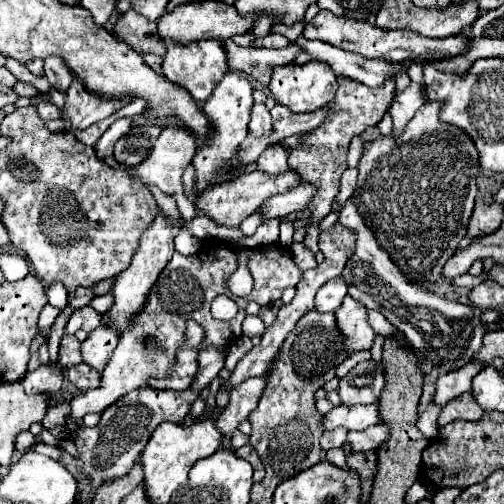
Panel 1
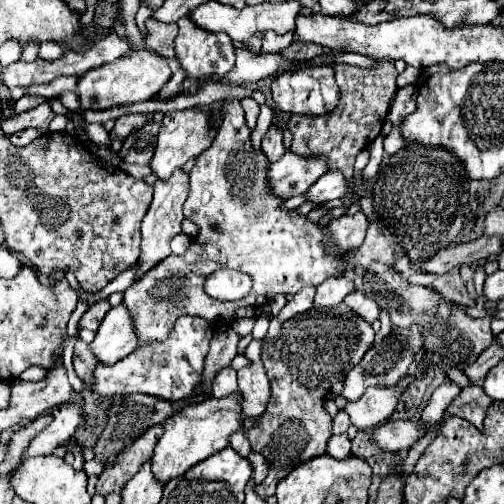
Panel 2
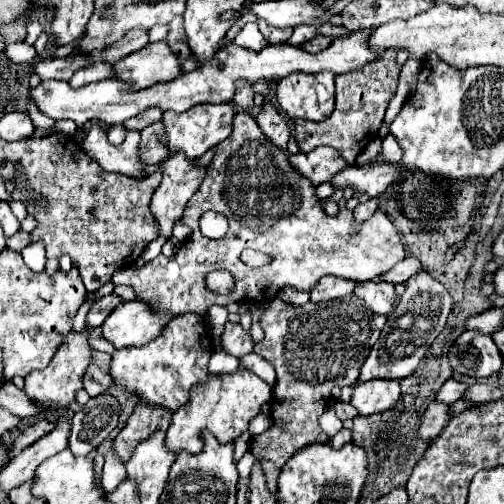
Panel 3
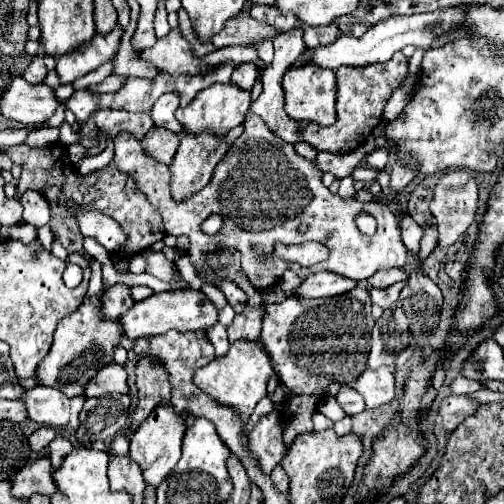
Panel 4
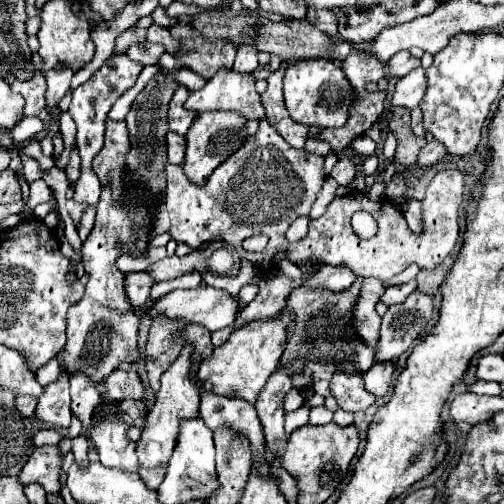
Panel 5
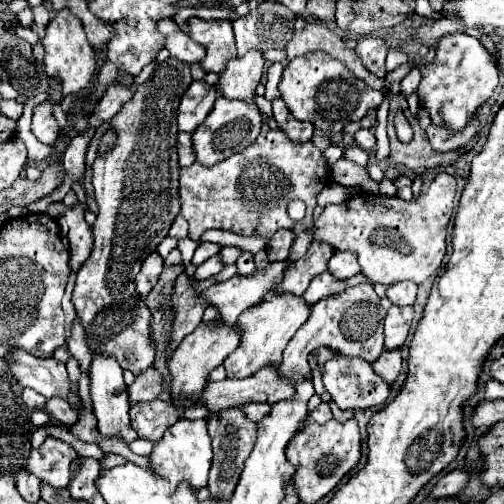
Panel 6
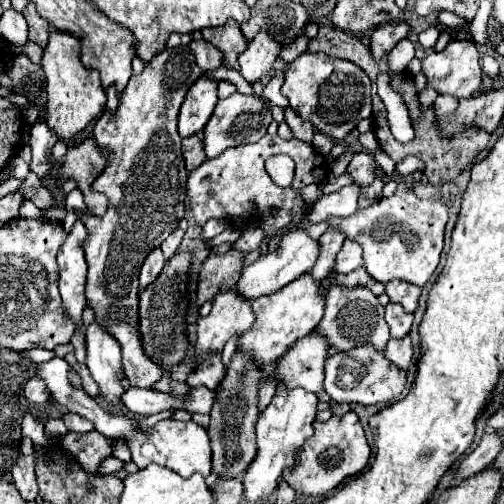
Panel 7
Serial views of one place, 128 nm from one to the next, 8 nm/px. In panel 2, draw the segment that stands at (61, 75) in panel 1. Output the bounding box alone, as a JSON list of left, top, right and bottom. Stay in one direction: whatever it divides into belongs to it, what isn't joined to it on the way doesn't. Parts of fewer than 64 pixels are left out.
[40,42,65,60]

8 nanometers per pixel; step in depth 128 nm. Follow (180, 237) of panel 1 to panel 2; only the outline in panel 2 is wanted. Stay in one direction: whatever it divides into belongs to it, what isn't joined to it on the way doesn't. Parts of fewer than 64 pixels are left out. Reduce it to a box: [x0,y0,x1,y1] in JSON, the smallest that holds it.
[150,108,214,255]

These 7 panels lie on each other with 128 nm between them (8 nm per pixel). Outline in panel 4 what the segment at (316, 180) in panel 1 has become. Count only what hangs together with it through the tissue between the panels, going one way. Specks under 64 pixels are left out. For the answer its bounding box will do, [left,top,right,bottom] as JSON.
[302,51,408,152]

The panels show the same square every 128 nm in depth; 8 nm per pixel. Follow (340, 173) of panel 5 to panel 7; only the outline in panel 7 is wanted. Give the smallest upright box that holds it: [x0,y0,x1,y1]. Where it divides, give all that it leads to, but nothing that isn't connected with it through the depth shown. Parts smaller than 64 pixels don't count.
[346,152,376,188]

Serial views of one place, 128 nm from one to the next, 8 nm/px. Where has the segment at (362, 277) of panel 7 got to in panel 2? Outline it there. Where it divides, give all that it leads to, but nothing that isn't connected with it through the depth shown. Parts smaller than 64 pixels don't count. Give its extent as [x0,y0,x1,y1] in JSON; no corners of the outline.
[246,304,374,500]

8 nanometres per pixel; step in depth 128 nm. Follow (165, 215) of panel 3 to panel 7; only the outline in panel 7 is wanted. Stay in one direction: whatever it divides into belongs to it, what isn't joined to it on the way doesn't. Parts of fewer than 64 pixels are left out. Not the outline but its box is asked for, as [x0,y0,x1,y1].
[202,92,272,158]

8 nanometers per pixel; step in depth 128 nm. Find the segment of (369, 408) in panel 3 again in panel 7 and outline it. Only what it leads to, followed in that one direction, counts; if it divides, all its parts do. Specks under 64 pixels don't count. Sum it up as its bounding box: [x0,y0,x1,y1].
[384,336,412,370]

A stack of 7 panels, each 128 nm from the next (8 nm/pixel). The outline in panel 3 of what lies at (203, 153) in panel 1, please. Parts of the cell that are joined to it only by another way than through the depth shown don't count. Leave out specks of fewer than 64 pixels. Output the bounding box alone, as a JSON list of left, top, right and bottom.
[112,112,406,320]

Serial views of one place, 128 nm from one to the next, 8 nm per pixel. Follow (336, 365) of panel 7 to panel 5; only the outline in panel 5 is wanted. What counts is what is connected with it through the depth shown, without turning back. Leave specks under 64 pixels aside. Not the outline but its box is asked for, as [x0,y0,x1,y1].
[330,372,376,412]

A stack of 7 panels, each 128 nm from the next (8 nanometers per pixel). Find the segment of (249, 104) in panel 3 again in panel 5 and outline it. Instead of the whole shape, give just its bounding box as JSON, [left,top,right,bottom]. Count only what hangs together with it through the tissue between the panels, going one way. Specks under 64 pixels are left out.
[234,36,258,74]

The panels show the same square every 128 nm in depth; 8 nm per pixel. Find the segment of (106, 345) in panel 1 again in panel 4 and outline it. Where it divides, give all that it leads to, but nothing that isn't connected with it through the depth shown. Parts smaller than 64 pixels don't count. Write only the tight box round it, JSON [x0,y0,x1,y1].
[118,290,218,338]

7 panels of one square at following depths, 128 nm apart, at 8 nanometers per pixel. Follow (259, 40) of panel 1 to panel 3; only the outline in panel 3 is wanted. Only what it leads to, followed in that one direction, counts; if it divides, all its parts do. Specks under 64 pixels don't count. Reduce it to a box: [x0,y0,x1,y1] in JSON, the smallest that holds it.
[258,20,292,44]

